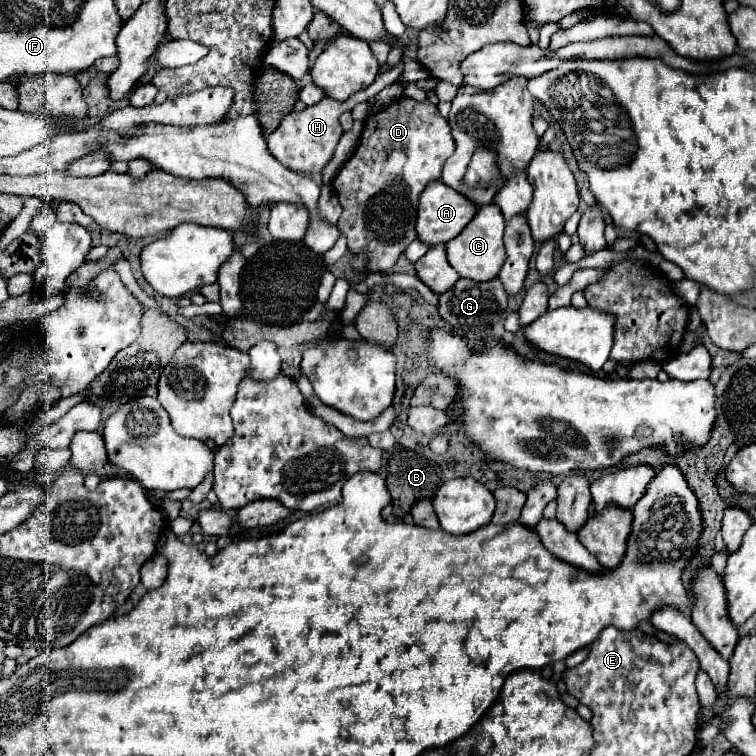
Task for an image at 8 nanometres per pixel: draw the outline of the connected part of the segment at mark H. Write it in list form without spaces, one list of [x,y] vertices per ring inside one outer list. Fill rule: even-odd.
[[[400,63],[398,67],[394,67],[394,69],[378,75],[372,85],[368,85],[366,89],[354,93],[354,95],[352,95],[350,99],[346,99],[346,101],[336,101],[336,99],[324,97],[320,103],[310,105],[310,107],[306,107],[304,111],[290,111],[290,113],[282,119],[280,127],[266,137],[266,145],[268,145],[270,155],[272,155],[274,159],[278,159],[284,167],[290,167],[292,171],[302,171],[302,173],[306,173],[306,175],[320,173],[320,171],[326,167],[326,163],[332,159],[334,147],[338,145],[338,139],[340,139],[340,135],[342,135],[342,127],[340,127],[338,117],[340,117],[344,111],[352,111],[358,103],[368,101],[368,99],[374,99],[374,95],[376,95],[378,91],[382,91],[384,87],[396,83],[400,71],[402,71],[402,63]]]

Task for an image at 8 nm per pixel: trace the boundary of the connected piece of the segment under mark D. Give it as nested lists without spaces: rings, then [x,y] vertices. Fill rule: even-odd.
[[[400,97],[390,107],[366,119],[358,149],[334,177],[332,185],[344,207],[338,227],[344,231],[352,253],[362,249],[370,251],[370,271],[380,273],[390,269],[418,237],[414,227],[420,193],[428,181],[440,179],[442,165],[454,149],[450,125],[432,103]],[[404,173],[412,173],[412,177]]]

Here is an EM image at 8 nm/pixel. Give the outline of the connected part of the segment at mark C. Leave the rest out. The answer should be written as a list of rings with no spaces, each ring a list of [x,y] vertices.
[[[494,203],[480,207],[474,219],[466,225],[466,229],[458,237],[446,243],[450,265],[458,271],[460,277],[472,279],[476,283],[486,283],[498,277],[498,271],[502,263],[506,261],[506,249],[502,243],[502,235],[504,235],[504,217],[502,217],[500,207],[496,207]]]

